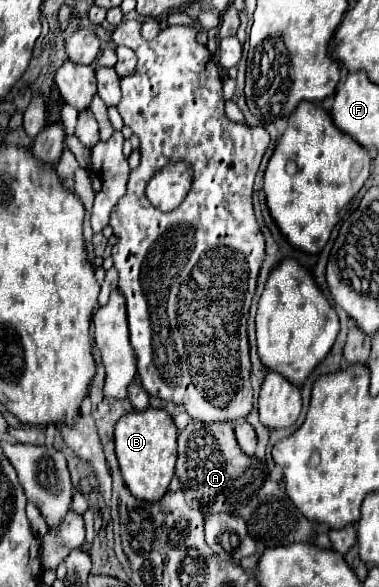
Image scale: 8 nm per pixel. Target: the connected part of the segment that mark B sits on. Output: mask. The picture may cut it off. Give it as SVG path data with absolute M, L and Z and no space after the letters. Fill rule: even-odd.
M148 407L144 411L132 411L118 419L116 427L116 457L120 463L122 479L138 499L160 501L168 491L168 485L174 477L176 465L176 439L178 429L172 417L164 409Z

